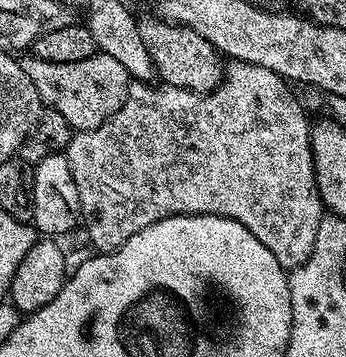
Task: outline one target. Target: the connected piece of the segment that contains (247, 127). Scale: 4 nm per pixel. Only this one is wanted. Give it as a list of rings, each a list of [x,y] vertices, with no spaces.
[[[232,61],[224,68],[224,80],[206,95],[178,87],[151,87],[152,85],[148,81],[129,82],[126,101],[122,109],[114,113],[114,117],[110,117],[93,131],[75,132],[68,142],[66,154],[70,161],[70,173],[74,173],[74,185],[78,185],[80,214],[83,226],[89,229],[91,246],[100,253],[117,251],[123,243],[130,241],[130,237],[134,237],[134,233],[142,233],[142,229],[163,219],[175,215],[217,215],[230,221],[238,221],[238,225],[246,225],[246,229],[250,229],[250,233],[254,233],[254,237],[258,237],[258,241],[262,241],[262,245],[266,245],[266,249],[270,249],[270,253],[278,257],[278,265],[286,269],[301,267],[314,249],[314,237],[318,237],[318,225],[326,217],[326,208],[316,188],[310,122],[300,112],[295,97],[288,92],[289,84],[286,80],[270,69],[264,69],[262,65]]]

